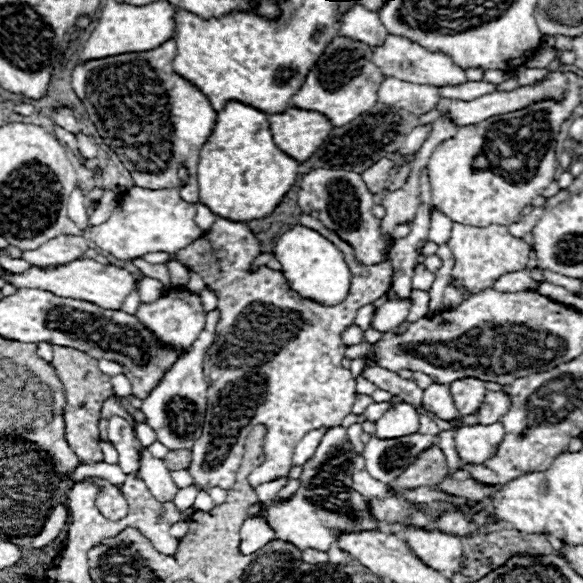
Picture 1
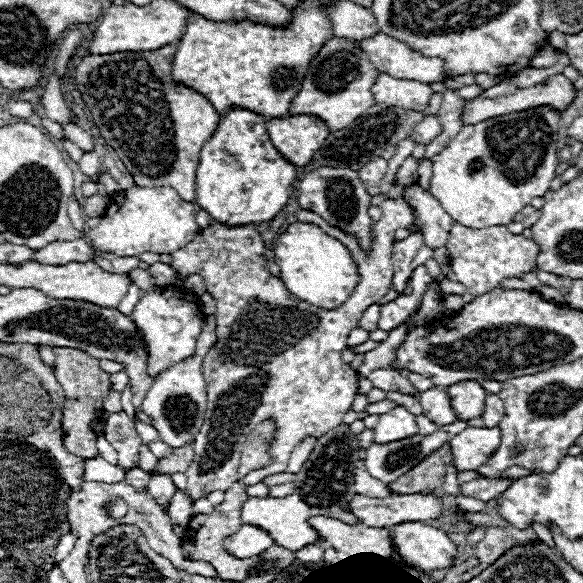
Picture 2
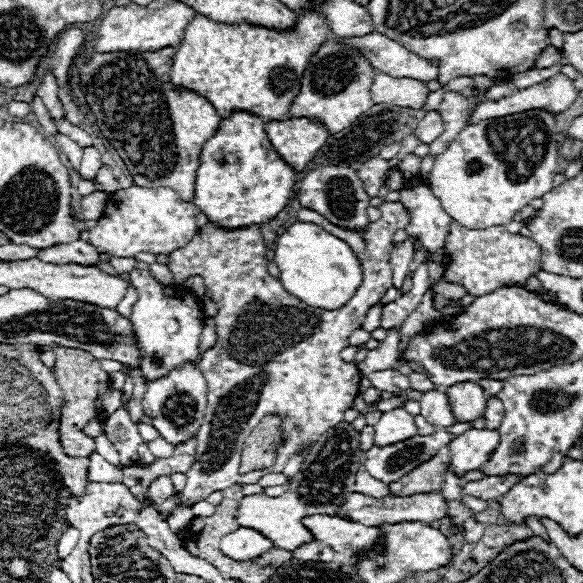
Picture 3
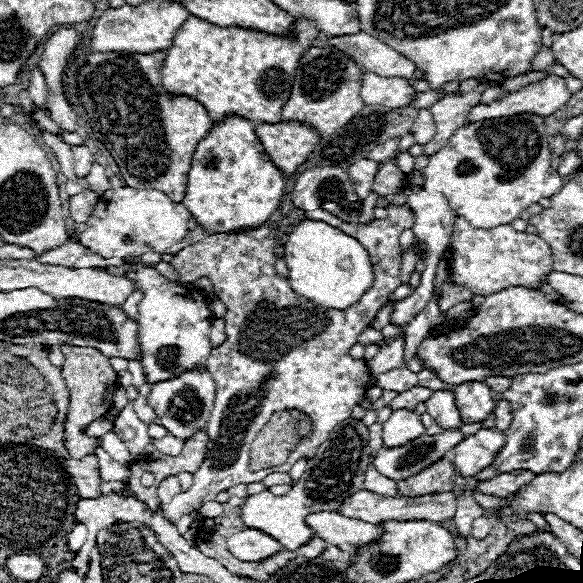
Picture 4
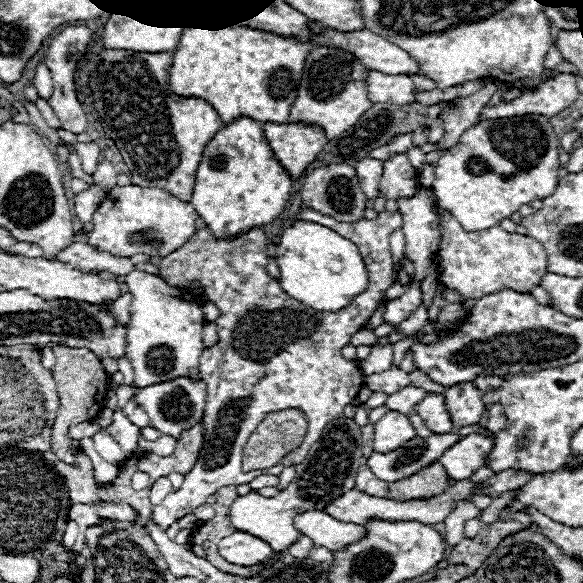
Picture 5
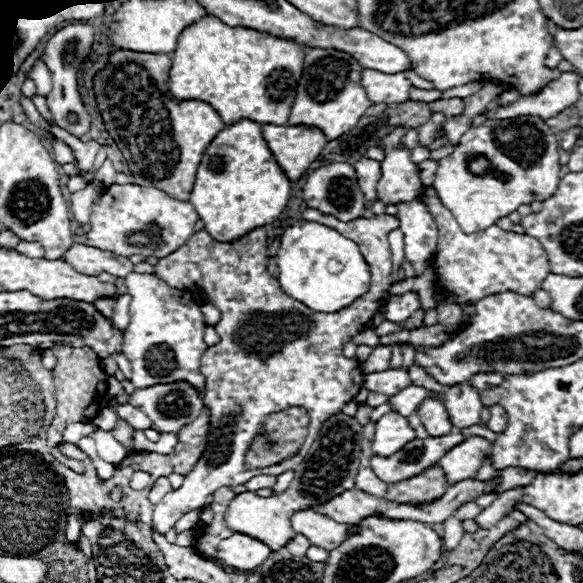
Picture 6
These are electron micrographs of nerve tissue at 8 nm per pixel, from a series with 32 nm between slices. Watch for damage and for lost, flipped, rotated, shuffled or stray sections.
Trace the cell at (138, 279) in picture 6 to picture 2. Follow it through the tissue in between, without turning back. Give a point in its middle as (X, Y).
(170, 321)

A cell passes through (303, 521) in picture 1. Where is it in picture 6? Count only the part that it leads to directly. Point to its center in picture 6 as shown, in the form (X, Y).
(334, 460)

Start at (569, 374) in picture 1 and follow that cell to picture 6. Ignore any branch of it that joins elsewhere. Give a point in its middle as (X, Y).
(544, 409)

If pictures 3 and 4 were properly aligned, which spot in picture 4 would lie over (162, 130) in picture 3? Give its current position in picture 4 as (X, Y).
(154, 131)

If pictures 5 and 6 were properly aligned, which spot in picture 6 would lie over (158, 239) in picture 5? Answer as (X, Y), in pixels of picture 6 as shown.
(158, 239)

